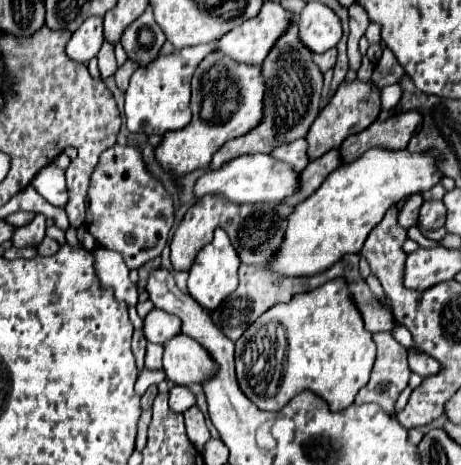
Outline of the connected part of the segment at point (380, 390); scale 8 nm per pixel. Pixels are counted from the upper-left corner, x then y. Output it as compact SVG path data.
M374 333L372 339L378 347L378 357L368 385L358 391L354 403L378 403L386 413L392 413L398 395L408 387L408 353L390 333Z

